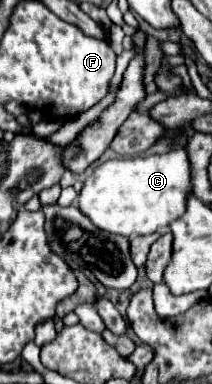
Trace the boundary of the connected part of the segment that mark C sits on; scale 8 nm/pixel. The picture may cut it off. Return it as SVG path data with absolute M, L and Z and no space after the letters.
M172 149L160 155L134 157L134 159L110 159L94 169L84 181L78 195L78 207L90 221L108 233L126 237L150 235L170 225L182 211L186 211L186 199L192 195L192 167L184 149Z

